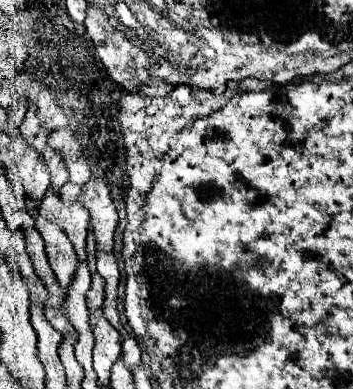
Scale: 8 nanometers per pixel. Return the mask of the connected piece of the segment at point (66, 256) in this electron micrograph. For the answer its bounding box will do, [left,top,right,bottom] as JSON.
[29,205,77,293]

